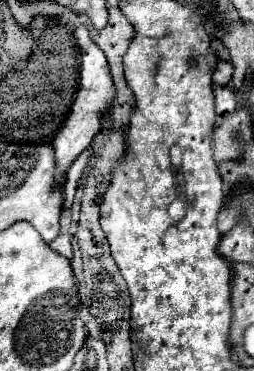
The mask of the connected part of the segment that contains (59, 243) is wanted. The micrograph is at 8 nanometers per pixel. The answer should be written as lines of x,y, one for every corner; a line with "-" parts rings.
58,235
58,237
50,243
50,247
54,247
56,253
60,253
60,255
72,259
72,243
70,243
70,235

